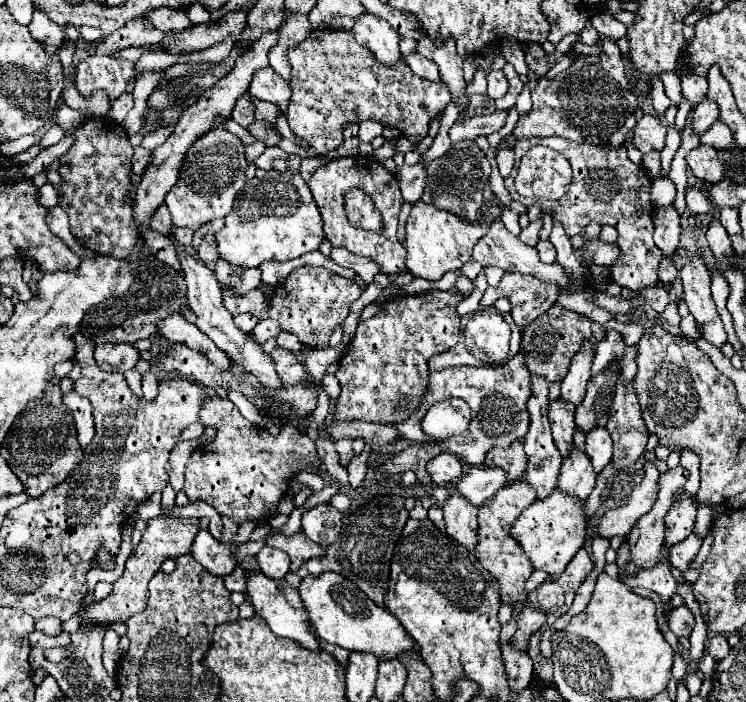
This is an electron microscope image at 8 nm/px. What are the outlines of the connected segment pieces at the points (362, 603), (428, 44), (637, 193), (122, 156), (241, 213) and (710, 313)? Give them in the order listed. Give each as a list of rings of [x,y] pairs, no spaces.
[[[338,572],[320,576],[308,574],[300,582],[298,592],[318,636],[330,644],[342,646],[350,652],[372,652],[378,658],[398,658],[400,652],[416,646],[396,616],[376,606],[356,584]]]
[[[432,40],[418,42],[418,52],[438,64],[440,76],[450,88],[452,100],[458,102],[460,116],[462,116],[464,108],[468,106],[468,98],[464,96],[466,80],[462,76],[462,56],[456,52],[456,46],[452,44],[452,40],[448,40],[448,44],[432,44]]]
[[[548,138],[548,144],[556,152],[562,152],[566,160],[572,166],[572,188],[568,188],[568,194],[564,194],[558,202],[534,202],[534,200],[524,200],[514,192],[514,176],[516,170],[504,180],[508,192],[512,194],[512,200],[522,202],[524,206],[540,204],[540,208],[552,210],[552,218],[558,220],[568,238],[578,236],[582,228],[590,222],[598,224],[610,224],[618,230],[618,242],[616,246],[620,248],[618,258],[612,264],[612,280],[620,284],[622,288],[630,288],[634,292],[642,292],[644,288],[652,284],[660,284],[658,280],[658,266],[664,254],[660,248],[656,248],[654,238],[652,238],[652,202],[650,202],[650,186],[652,180],[648,178],[646,170],[638,164],[634,164],[626,156],[624,144],[614,146],[614,144],[576,144],[566,138]]]
[[[106,116],[90,118],[72,132],[76,134],[76,142],[60,156],[58,170],[64,180],[58,202],[70,216],[70,230],[80,236],[90,250],[114,258],[128,258],[136,254],[140,240],[132,208],[124,202],[130,188],[130,158],[134,148],[130,146],[124,128]]]
[[[290,170],[268,172],[262,180],[258,178],[248,180],[236,198],[234,212],[228,214],[228,218],[224,220],[226,220],[226,226],[220,232],[216,232],[220,258],[228,260],[230,264],[238,264],[242,268],[258,268],[264,260],[286,262],[286,260],[298,258],[306,252],[318,250],[324,240],[324,230],[322,230],[324,224],[322,224],[320,210],[312,198],[312,192],[300,174],[292,174]]]
[[[692,256],[680,270],[684,286],[684,302],[690,308],[690,314],[702,324],[702,336],[714,344],[722,346],[726,342],[726,332],[722,328],[720,316],[716,312],[712,292],[710,292],[710,270],[702,256]]]

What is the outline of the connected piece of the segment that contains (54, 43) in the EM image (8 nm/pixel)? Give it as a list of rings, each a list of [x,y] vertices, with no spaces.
[[[36,6],[28,28],[32,32],[32,38],[44,42],[50,52],[54,52],[64,40],[64,28],[58,28],[56,24],[52,24],[52,20],[48,20],[48,16],[44,16],[44,12],[40,12],[40,8]]]

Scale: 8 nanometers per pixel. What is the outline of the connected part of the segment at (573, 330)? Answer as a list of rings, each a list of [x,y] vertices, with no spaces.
[[[554,304],[548,312],[544,312],[544,316],[538,316],[532,324],[528,324],[524,328],[522,350],[526,354],[526,366],[530,372],[540,374],[540,376],[548,378],[550,382],[554,382],[558,378],[564,378],[564,374],[568,372],[568,364],[570,364],[574,352],[580,350],[580,344],[584,338],[588,338],[592,344],[596,344],[604,336],[606,334],[604,334],[602,326],[596,326],[594,322],[580,316],[578,312],[572,312],[572,310],[566,310],[558,304]]]

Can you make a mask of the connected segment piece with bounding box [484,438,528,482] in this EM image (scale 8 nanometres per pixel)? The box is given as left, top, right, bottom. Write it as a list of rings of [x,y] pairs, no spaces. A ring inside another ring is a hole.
[[[522,438],[514,440],[508,448],[492,448],[486,456],[486,466],[498,466],[504,468],[510,474],[510,480],[516,482],[522,478],[524,468],[526,468],[526,456],[524,456],[524,448],[522,448]]]

